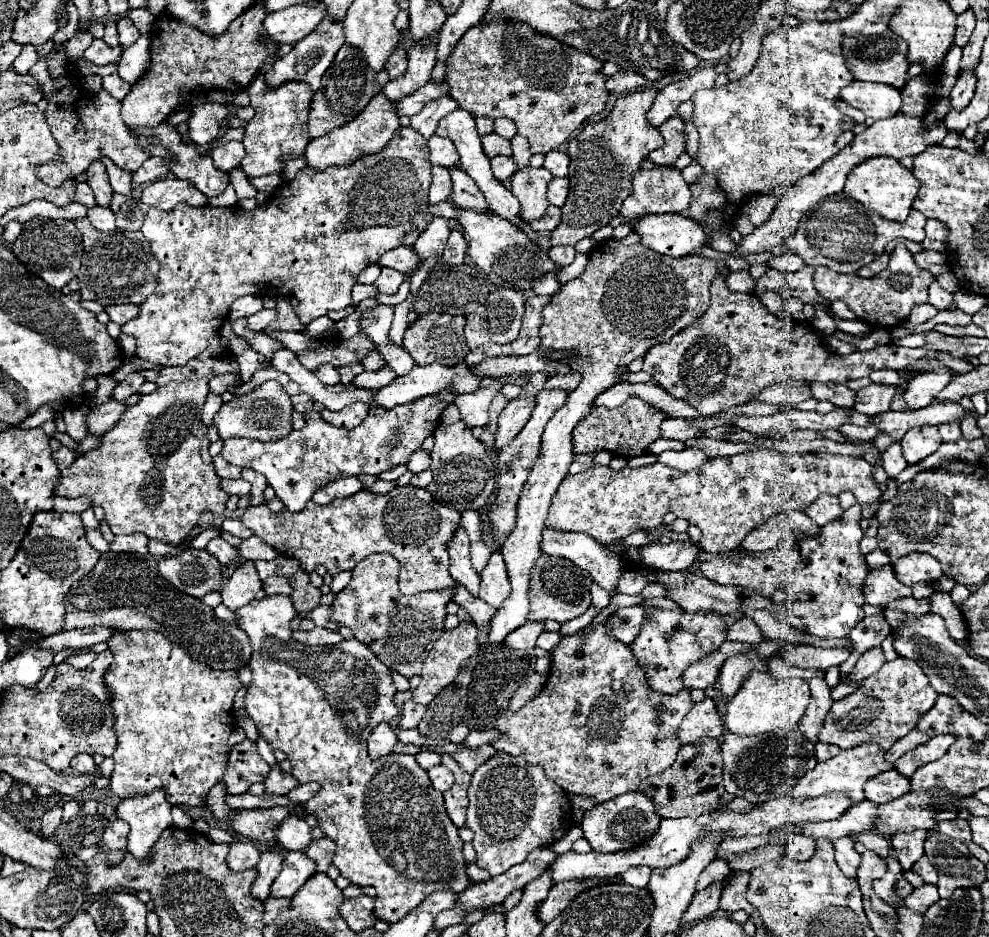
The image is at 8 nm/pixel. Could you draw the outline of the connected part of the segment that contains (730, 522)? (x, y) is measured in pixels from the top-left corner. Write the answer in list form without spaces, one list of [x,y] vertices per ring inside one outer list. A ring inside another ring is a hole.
[[[758,448],[734,456],[708,458],[700,468],[692,472],[680,472],[660,462],[644,468],[624,468],[620,472],[614,472],[608,466],[592,466],[576,476],[568,474],[562,480],[556,496],[552,498],[546,526],[564,532],[584,532],[596,538],[600,544],[608,544],[612,540],[630,536],[632,532],[656,528],[662,524],[664,514],[674,512],[678,518],[684,518],[702,530],[702,550],[728,552],[736,550],[746,534],[760,526],[766,518],[786,510],[804,510],[816,496],[838,496],[844,490],[850,490],[856,496],[858,504],[872,504],[882,494],[876,480],[872,478],[872,466],[866,460],[834,454],[784,454],[778,450]]]

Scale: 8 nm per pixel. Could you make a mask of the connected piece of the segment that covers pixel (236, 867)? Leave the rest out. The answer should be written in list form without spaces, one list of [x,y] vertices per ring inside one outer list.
[[[232,842],[228,854],[228,868],[232,868],[232,872],[244,872],[256,868],[258,860],[260,852],[252,842]]]

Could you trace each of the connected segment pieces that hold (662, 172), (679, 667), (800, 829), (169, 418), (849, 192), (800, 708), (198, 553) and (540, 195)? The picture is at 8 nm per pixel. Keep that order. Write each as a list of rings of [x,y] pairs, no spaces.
[[[656,166],[652,170],[636,170],[632,174],[632,194],[622,204],[622,218],[628,224],[630,220],[636,220],[646,214],[664,214],[664,212],[682,212],[690,204],[690,188],[686,180],[682,178],[682,172],[678,168],[664,168]]]
[[[656,610],[640,628],[640,634],[630,644],[632,654],[644,668],[648,686],[662,694],[678,694],[682,690],[682,672],[694,662],[704,660],[704,656],[712,654],[726,640],[726,628],[738,616],[728,614],[720,616],[720,612],[684,612],[684,610]]]
[[[860,802],[854,808],[850,808],[846,814],[842,814],[838,820],[828,820],[828,822],[800,822],[793,826],[794,834],[804,834],[810,838],[842,838],[848,836],[854,830],[874,830],[872,820],[874,820],[874,808],[878,808],[874,802]]]
[[[184,380],[170,382],[142,396],[138,404],[126,408],[124,416],[120,416],[112,430],[102,434],[96,450],[78,456],[72,466],[60,472],[60,484],[54,488],[54,496],[90,498],[92,506],[104,508],[112,534],[140,532],[146,538],[156,538],[172,546],[184,544],[198,526],[200,514],[224,514],[228,502],[228,494],[222,492],[220,476],[214,472],[212,456],[208,454],[208,428],[200,418],[208,392],[206,380]]]
[[[880,156],[880,158],[872,158],[872,160],[856,166],[846,180],[844,192],[846,192],[846,196],[852,196],[866,208],[880,212],[884,218],[894,220],[894,222],[904,222],[908,218],[908,212],[910,212],[912,200],[916,198],[918,188],[920,188],[920,182],[896,158]]]
[[[752,672],[742,688],[728,700],[724,726],[732,734],[756,736],[776,730],[798,730],[800,718],[804,716],[810,700],[810,688],[806,680],[784,678],[778,680],[768,672]]]
[[[184,550],[178,556],[166,556],[158,566],[170,584],[190,596],[202,598],[206,592],[222,588],[222,566],[206,550]]]
[[[524,168],[518,170],[512,176],[512,194],[522,204],[522,216],[526,222],[532,222],[534,218],[542,218],[548,200],[546,200],[546,188],[552,180],[552,174],[546,168]]]

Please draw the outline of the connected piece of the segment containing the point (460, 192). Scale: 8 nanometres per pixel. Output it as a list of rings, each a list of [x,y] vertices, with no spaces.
[[[452,168],[452,182],[454,182],[454,194],[452,200],[460,208],[472,208],[472,210],[486,210],[488,202],[484,200],[484,194],[480,192],[478,184],[462,170]]]

